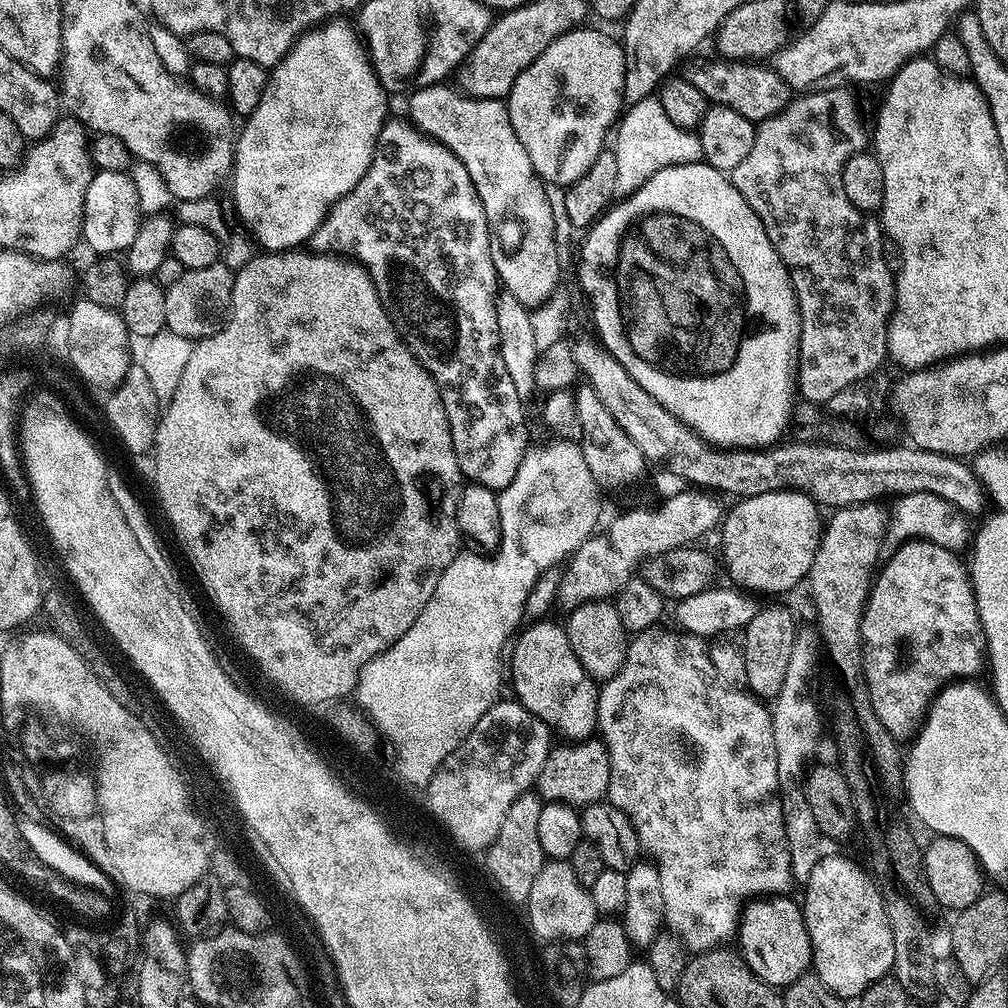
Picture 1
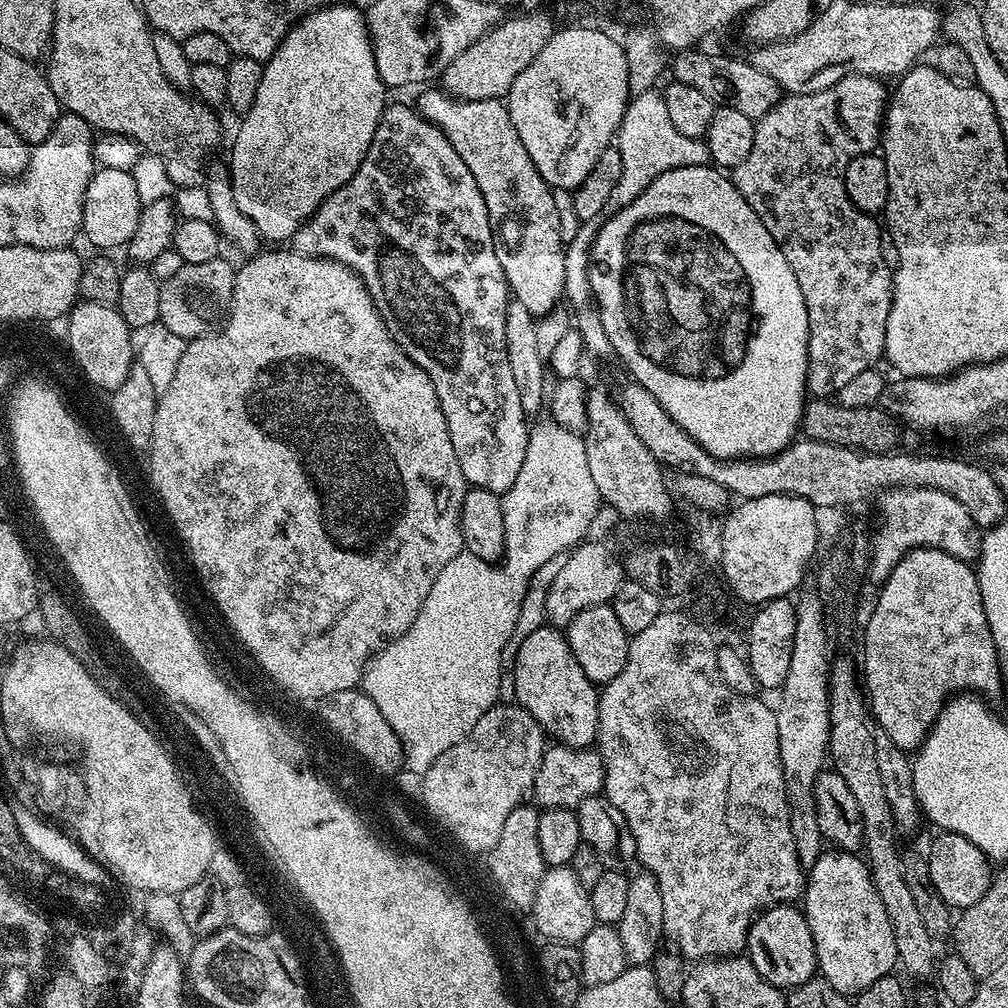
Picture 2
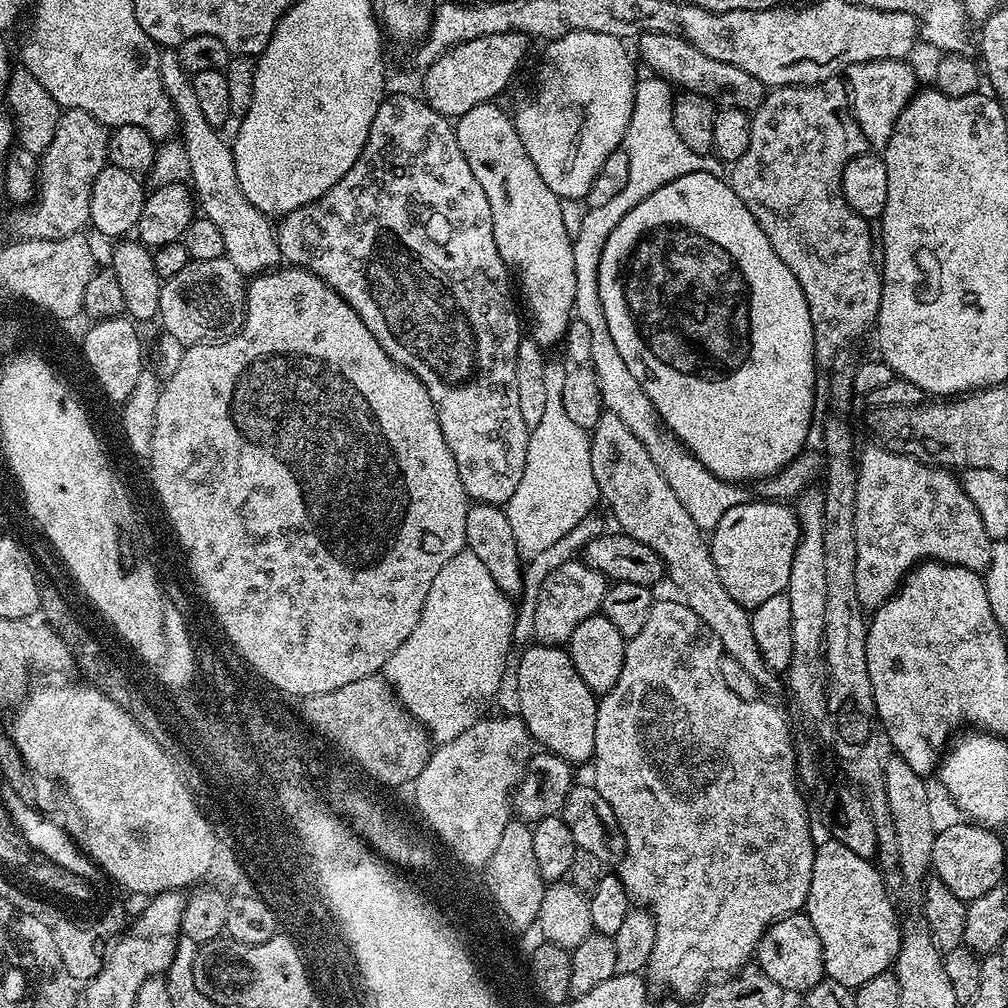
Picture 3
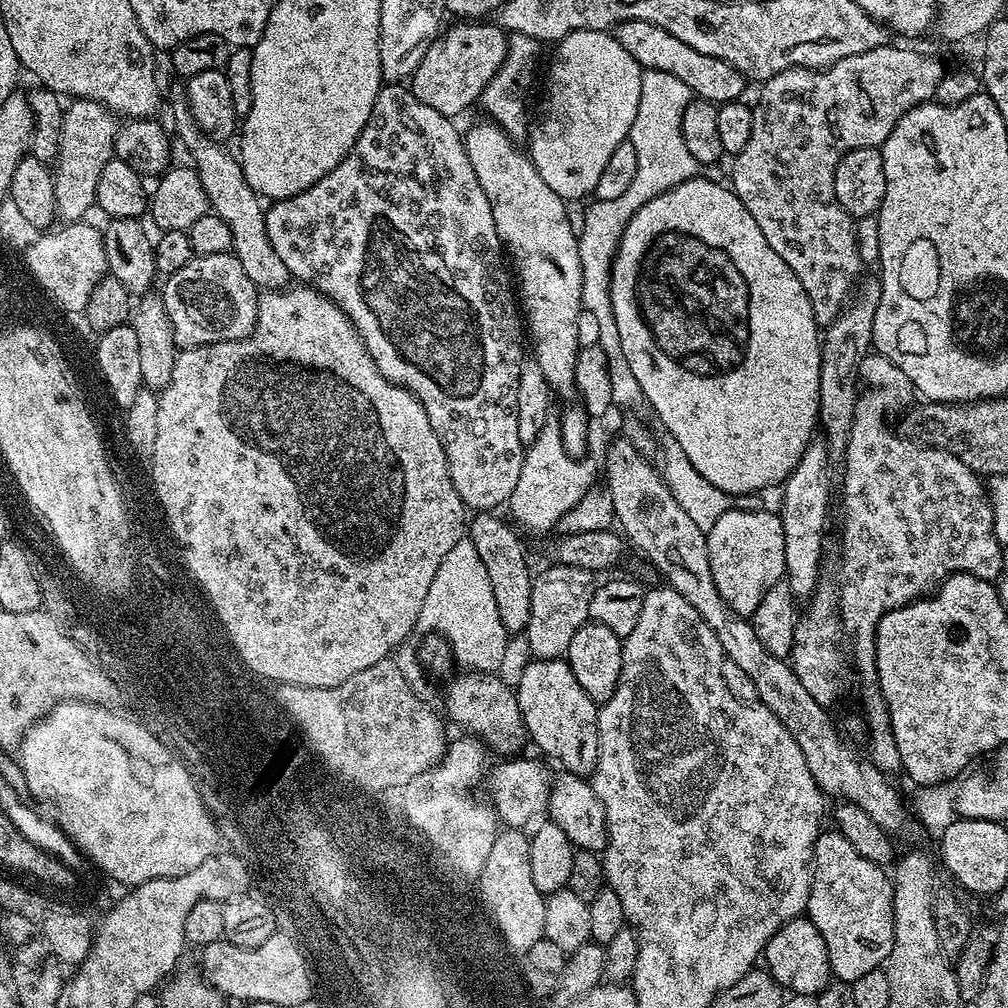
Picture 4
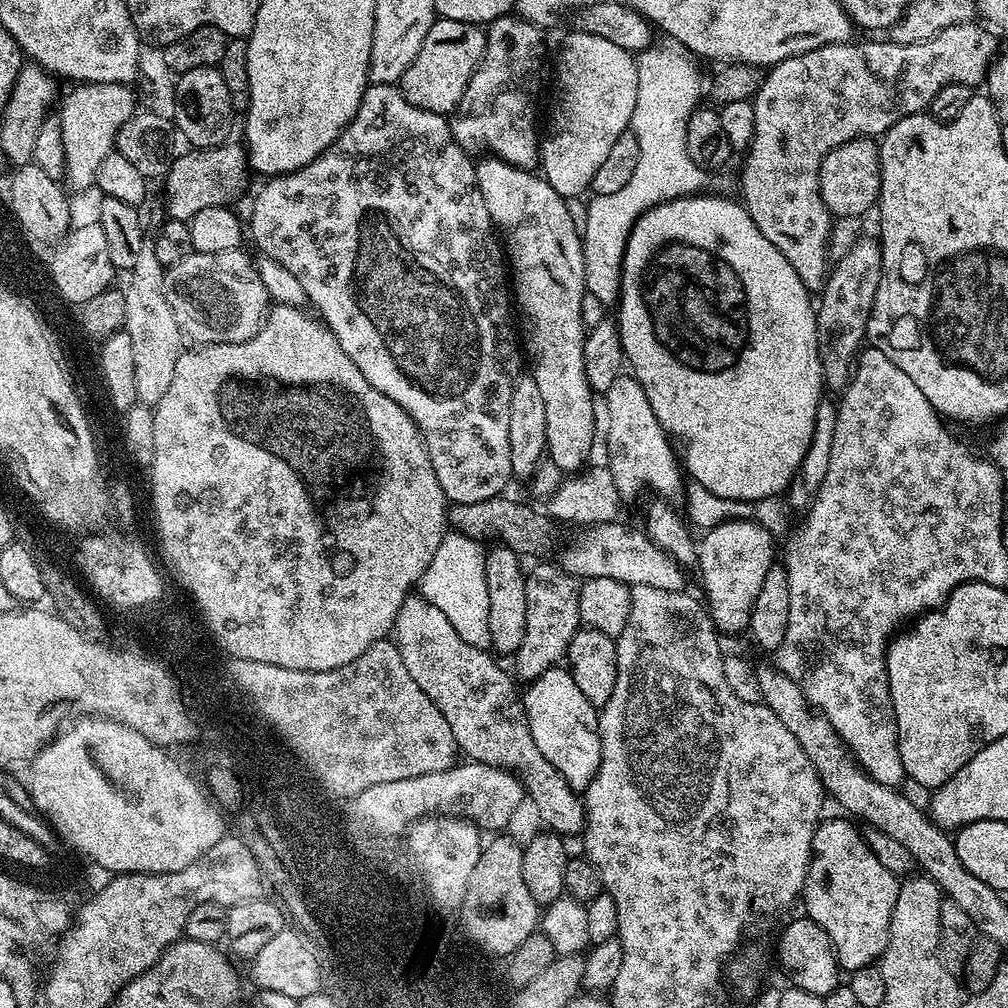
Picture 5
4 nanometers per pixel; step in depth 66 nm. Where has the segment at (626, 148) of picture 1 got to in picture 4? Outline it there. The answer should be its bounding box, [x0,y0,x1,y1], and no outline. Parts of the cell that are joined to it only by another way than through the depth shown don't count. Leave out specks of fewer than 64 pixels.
[628,70,701,209]

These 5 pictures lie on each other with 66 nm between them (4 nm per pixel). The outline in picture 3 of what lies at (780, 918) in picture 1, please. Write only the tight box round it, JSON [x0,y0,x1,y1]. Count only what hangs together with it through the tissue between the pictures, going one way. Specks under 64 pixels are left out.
[755,912,824,993]

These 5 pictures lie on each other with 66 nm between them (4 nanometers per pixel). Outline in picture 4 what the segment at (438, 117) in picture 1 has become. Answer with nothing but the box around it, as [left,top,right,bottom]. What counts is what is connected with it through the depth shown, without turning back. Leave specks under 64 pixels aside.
[462,124,583,397]

